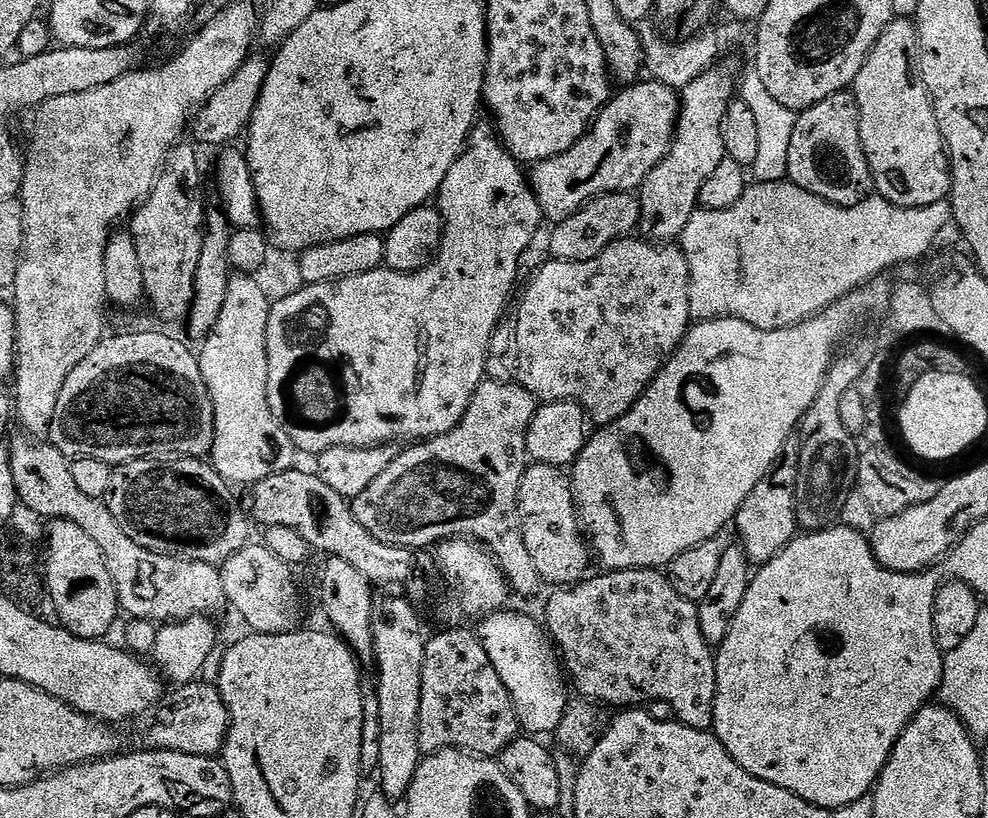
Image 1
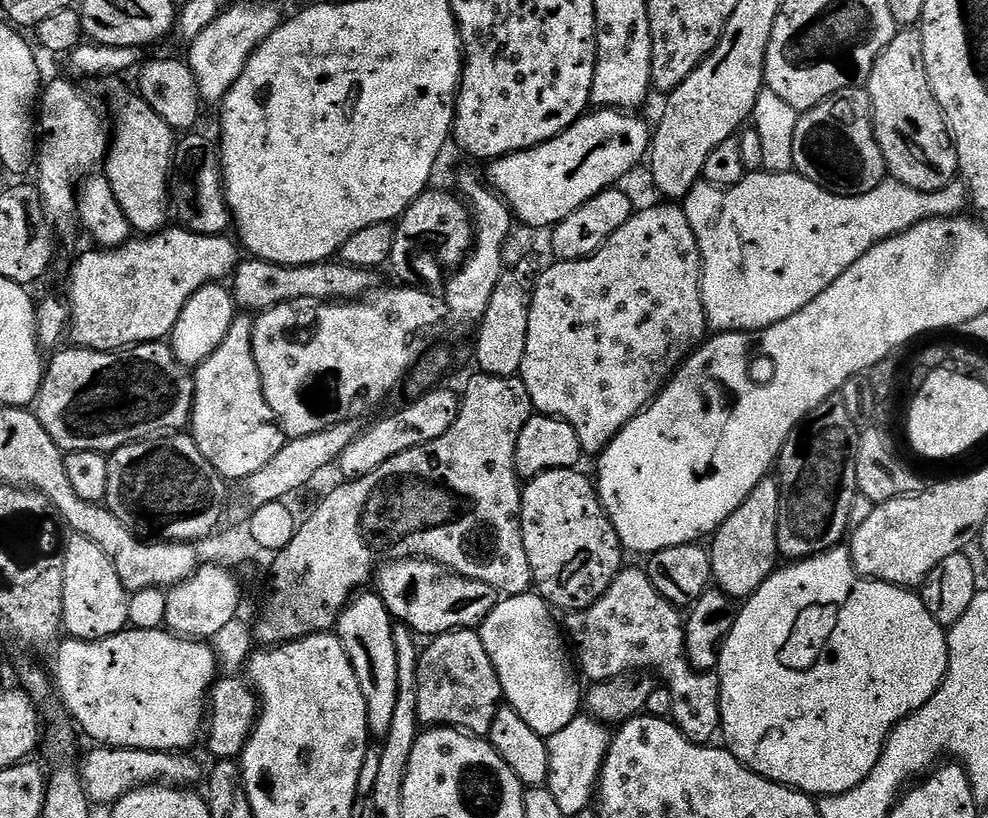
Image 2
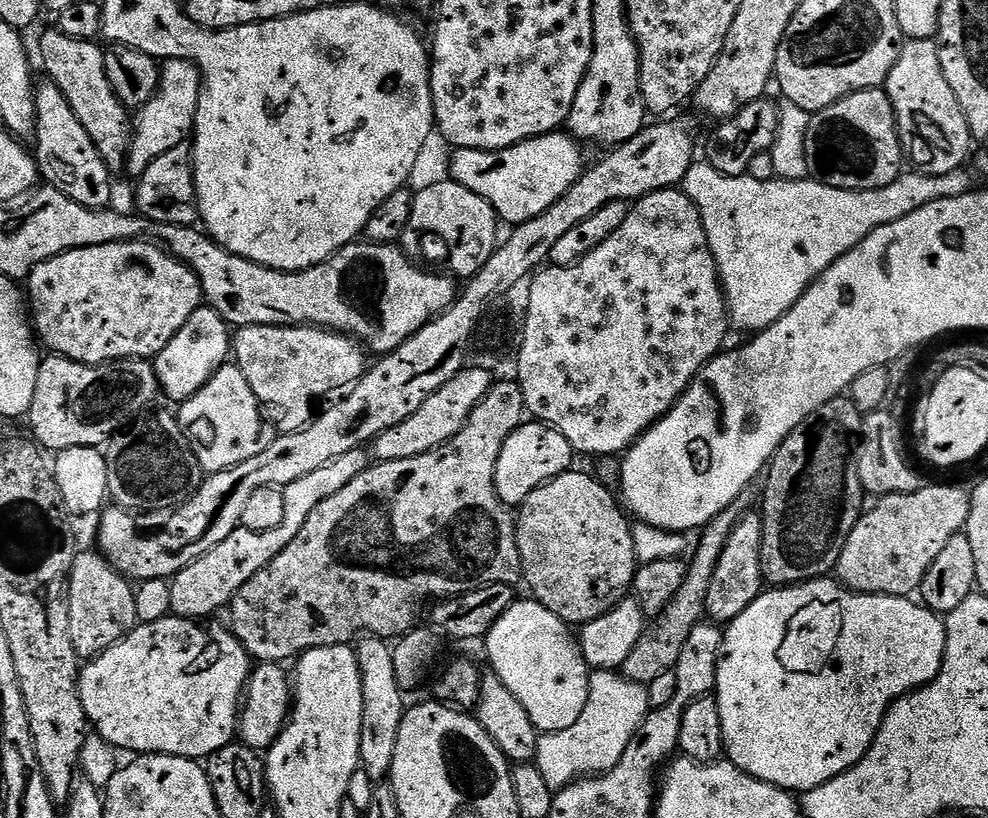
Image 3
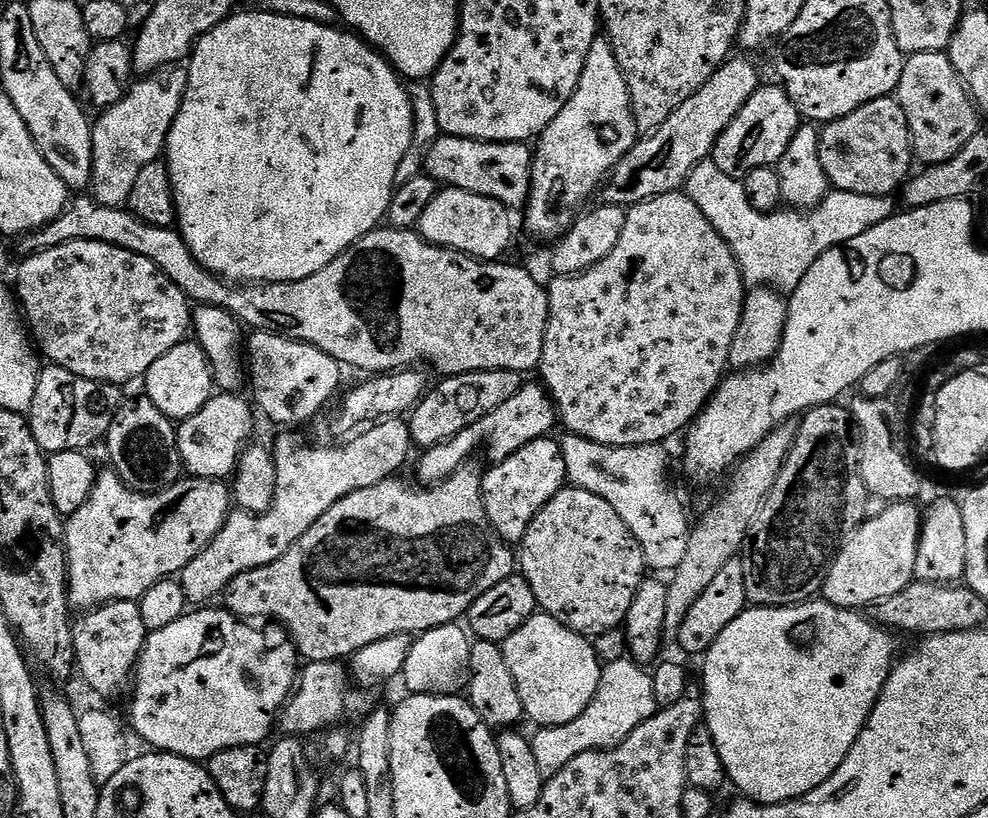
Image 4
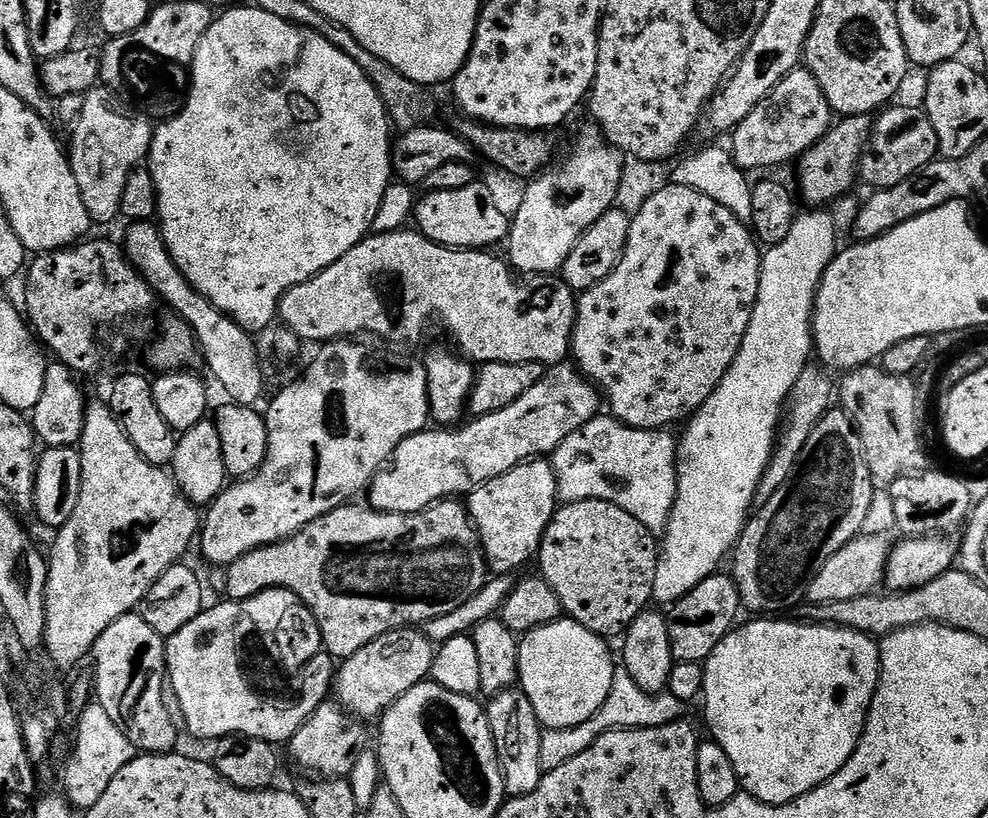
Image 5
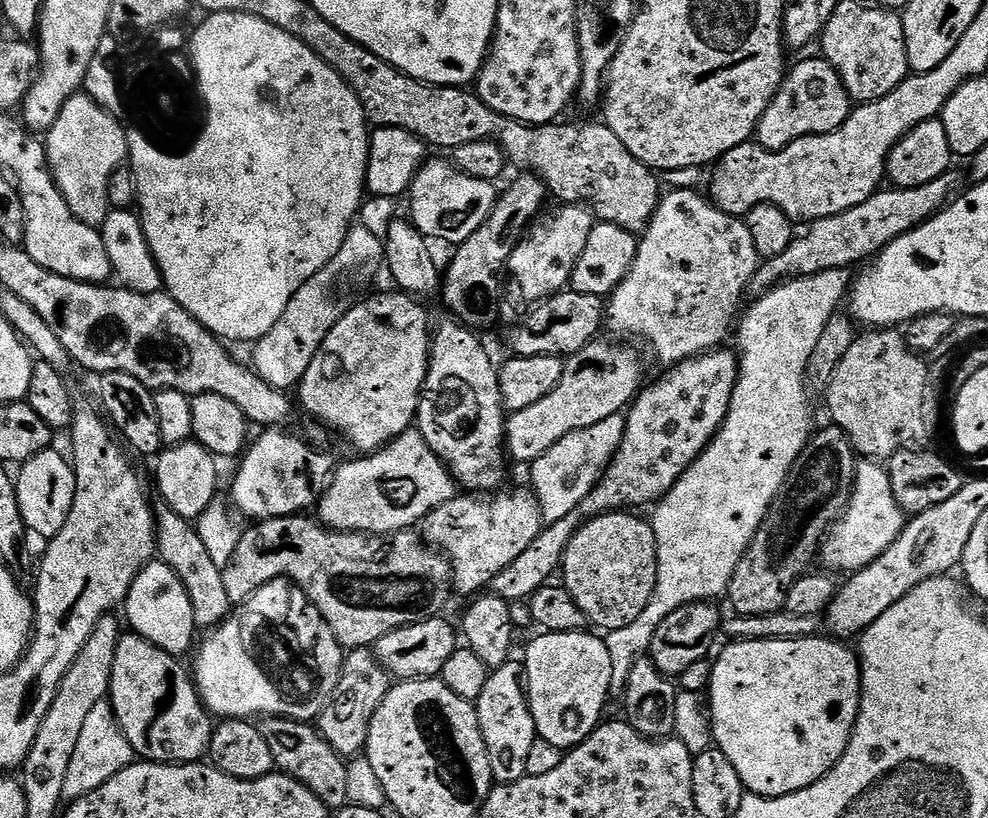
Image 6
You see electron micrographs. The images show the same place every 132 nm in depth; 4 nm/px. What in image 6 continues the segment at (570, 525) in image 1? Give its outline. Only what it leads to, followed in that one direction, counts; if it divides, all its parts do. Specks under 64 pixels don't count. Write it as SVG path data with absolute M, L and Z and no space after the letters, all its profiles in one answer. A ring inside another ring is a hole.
M628 510L608 512L604 516L587 520L574 534L574 538L570 538L562 561L562 587L574 598L578 610L582 610L585 621L589 625L593 624L593 629L604 628L605 633L622 630L622 626L630 626L630 622L634 622L634 618L638 618L638 614L646 610L654 594L658 574L657 558L654 530L645 517L643 520L640 514L633 514Z

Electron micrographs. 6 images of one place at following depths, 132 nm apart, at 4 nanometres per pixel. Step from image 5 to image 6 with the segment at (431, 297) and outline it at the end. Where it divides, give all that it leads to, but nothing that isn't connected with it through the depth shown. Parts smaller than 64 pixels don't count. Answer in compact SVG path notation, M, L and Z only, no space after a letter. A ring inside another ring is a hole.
M571 290L541 300L529 312L532 313L512 332L511 351L518 356L570 357L601 335L606 320L606 304L601 297Z

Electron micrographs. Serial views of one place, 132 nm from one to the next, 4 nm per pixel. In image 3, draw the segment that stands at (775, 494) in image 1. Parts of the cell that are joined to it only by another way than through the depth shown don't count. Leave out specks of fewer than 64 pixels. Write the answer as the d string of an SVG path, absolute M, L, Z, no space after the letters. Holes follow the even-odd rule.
M745 514L734 526L726 546L722 550L722 558L718 558L718 570L714 570L714 578L710 581L710 595L706 597L706 616L709 621L721 626L732 623L738 614L742 614L758 599L765 587L762 574L762 530L763 515Z

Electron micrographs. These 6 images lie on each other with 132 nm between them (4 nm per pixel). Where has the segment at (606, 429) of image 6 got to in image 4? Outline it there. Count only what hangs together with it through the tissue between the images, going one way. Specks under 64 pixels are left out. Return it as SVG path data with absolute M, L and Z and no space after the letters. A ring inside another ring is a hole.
M565 435L560 440L560 449L566 458L567 483L573 488L590 490L590 494L598 494L598 498L606 498L614 510L618 510L618 518L626 522L630 534L638 538L644 551L644 562L653 573L671 574L682 562L686 555L686 546L690 535L690 522L688 512L680 501L678 493L672 489L668 481L668 452L667 447L659 444L646 446L606 446L602 442L590 442L581 436Z

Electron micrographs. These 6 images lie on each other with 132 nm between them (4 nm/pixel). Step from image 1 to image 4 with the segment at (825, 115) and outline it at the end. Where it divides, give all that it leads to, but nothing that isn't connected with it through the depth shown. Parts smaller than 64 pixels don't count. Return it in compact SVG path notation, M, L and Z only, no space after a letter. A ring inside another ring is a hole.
M883 96L874 102L866 102L866 106L858 106L858 110L854 110L854 114L846 114L846 118L831 120L823 125L820 132L820 157L822 170L826 170L829 185L835 191L892 196L895 188L897 187L897 191L914 172L912 131L908 125L906 110L902 110L899 99Z

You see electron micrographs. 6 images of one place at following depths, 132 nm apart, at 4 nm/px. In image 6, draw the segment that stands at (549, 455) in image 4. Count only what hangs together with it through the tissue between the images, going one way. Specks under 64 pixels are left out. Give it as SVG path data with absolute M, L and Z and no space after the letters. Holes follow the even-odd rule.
M531 487L512 488L509 492L495 494L457 494L442 506L433 510L422 521L422 536L431 547L448 557L452 565L454 588L467 598L483 593L492 579L518 554L524 553L538 538L540 529L545 527L542 510Z

